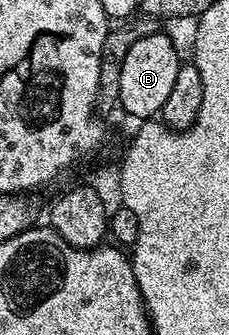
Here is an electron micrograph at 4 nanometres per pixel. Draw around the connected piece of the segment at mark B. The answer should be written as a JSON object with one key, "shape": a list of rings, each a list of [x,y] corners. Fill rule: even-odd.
{"shape":[[[160,30],[156,34],[148,34],[148,38],[140,38],[124,54],[124,62],[120,66],[120,94],[118,104],[130,116],[135,116],[135,121],[145,122],[157,117],[162,111],[164,102],[168,102],[168,94],[172,94],[172,85],[176,83],[176,70],[180,63],[178,48],[165,36],[165,31]]]}

